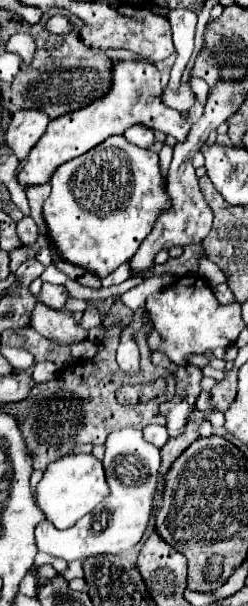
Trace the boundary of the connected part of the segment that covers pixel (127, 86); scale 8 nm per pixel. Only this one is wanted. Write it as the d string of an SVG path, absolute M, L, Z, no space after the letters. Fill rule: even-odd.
M125 60L125 62L115 64L111 94L107 94L103 100L95 100L95 104L89 104L87 108L83 108L79 112L71 112L67 116L59 116L59 120L51 120L45 134L39 138L39 142L31 148L29 156L25 158L25 164L23 164L21 172L17 174L17 182L23 188L45 184L45 182L49 182L49 178L57 166L89 152L91 148L95 148L109 136L123 134L127 128L131 128L135 124L163 132L167 136L173 136L173 138L177 138L177 142L187 140L191 124L185 122L177 110L167 108L161 102L161 94L163 94L163 88L159 82L159 70L151 62Z

